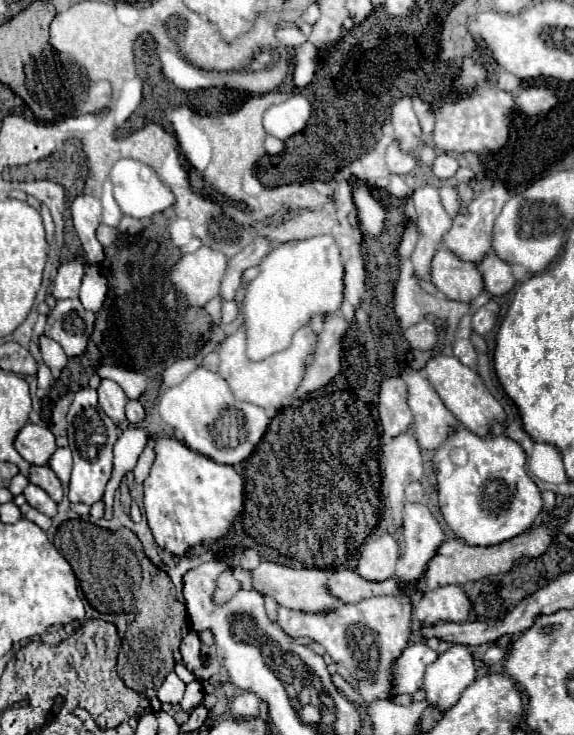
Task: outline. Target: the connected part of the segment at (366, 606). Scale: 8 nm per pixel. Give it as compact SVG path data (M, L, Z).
M401 594L397 598L379 596L357 604L341 604L341 608L335 608L329 616L279 608L279 626L291 638L307 636L319 642L331 660L339 664L337 672L343 680L349 682L367 704L373 704L375 700L391 700L395 704L409 706L413 702L409 694L393 692L393 668L409 644L411 606L413 598L409 594Z

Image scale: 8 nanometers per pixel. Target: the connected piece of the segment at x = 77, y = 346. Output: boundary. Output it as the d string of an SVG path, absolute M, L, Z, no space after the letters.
M79 298L57 300L45 326L45 334L59 342L67 356L79 356L87 348L95 314L85 310Z

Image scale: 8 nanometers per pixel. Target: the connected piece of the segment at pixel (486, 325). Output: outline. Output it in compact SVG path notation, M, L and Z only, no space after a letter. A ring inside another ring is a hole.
M487 302L485 306L481 306L475 314L473 314L473 332L479 336L485 336L493 330L495 322L497 322L497 314L499 314L499 306L497 302Z

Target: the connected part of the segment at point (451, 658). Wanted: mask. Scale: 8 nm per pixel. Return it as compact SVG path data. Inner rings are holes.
M461 644L449 646L425 672L423 688L427 690L427 702L445 712L459 700L461 692L475 682L475 676L475 658L469 648Z

